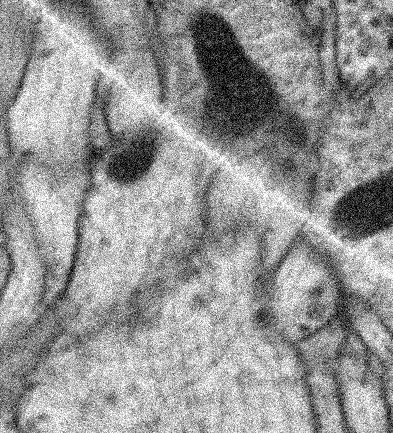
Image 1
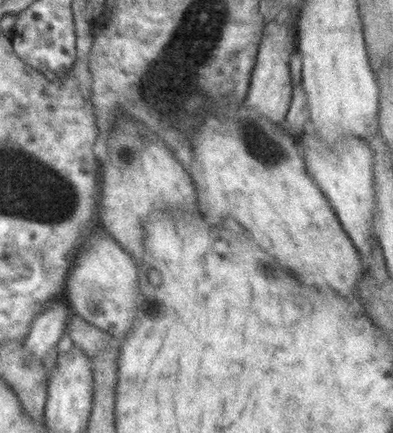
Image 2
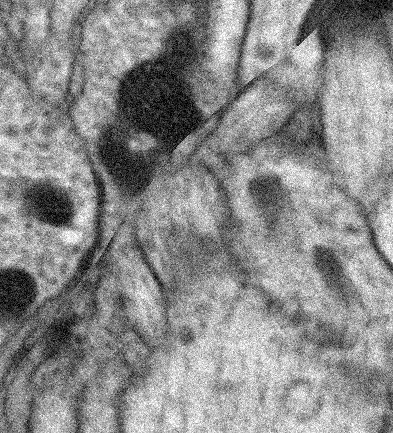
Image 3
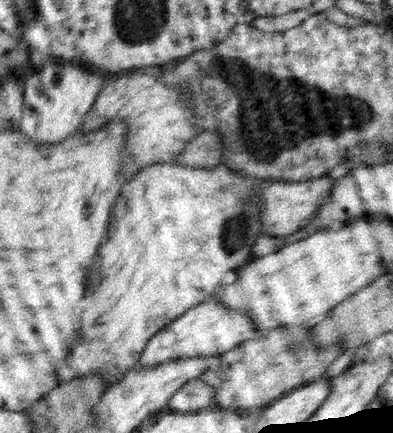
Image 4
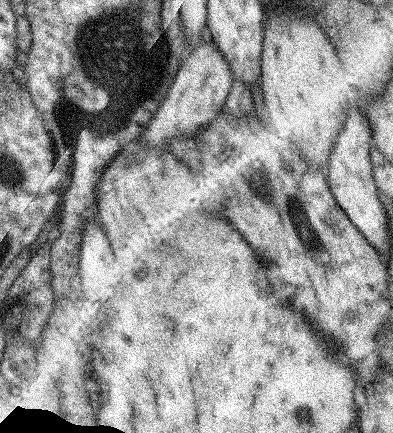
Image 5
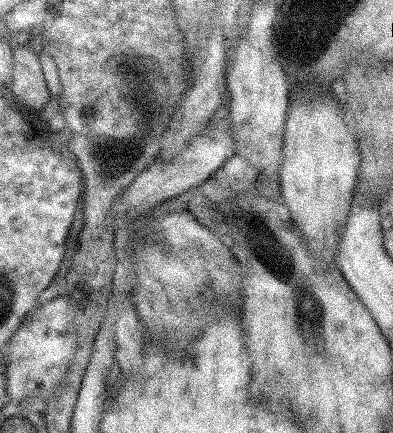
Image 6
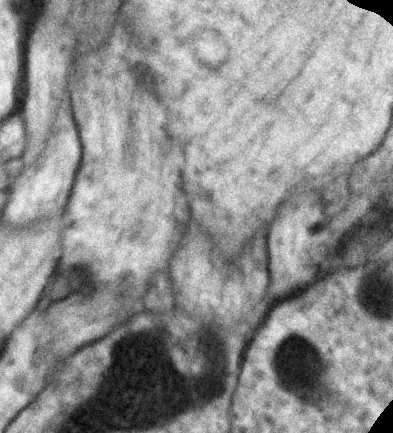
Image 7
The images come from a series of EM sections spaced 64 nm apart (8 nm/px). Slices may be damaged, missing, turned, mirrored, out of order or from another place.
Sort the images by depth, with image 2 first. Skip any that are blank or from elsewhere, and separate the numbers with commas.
2, 1, 4, 7, 3, 5, 6

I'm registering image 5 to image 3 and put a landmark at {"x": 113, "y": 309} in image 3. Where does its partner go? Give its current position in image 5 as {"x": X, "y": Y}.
{"x": 64, "y": 270}

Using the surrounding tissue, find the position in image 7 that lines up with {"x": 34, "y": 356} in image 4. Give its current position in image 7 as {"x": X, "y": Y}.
{"x": 152, "y": 40}

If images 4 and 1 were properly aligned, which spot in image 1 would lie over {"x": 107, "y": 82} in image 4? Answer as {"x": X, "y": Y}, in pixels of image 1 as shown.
{"x": 293, "y": 246}

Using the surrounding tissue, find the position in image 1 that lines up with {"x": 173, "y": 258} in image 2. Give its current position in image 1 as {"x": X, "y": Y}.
{"x": 241, "y": 269}

